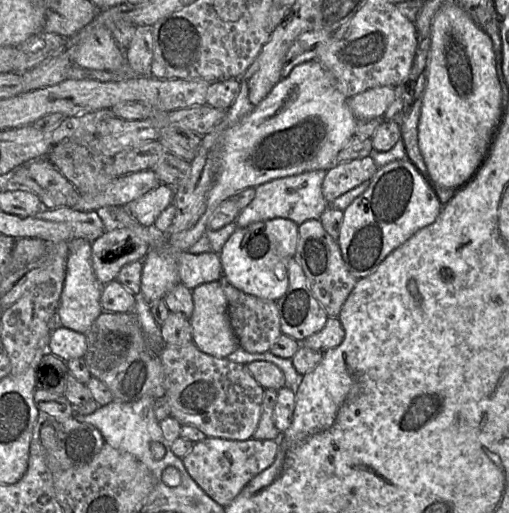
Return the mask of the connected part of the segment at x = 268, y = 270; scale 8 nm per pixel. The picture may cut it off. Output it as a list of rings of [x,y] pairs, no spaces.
[[[286,218],[255,222],[237,229],[219,252],[223,277],[237,289],[256,297],[277,301],[289,284],[288,263],[294,258],[299,225]]]

